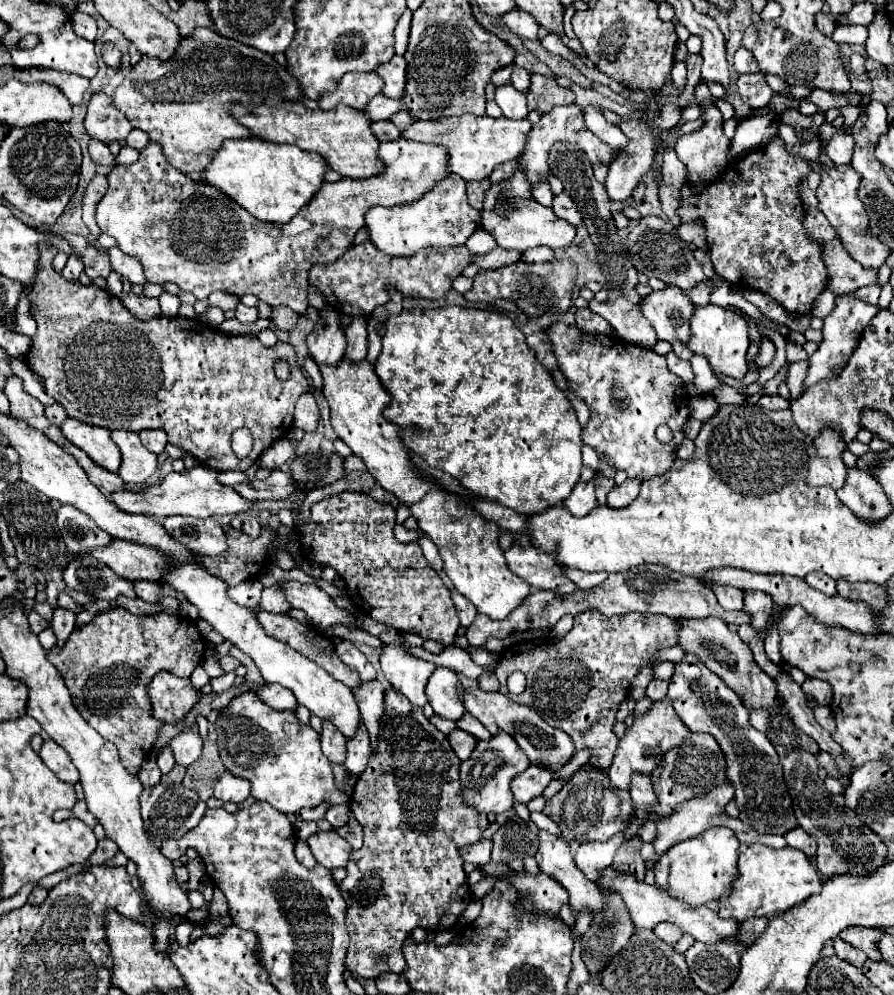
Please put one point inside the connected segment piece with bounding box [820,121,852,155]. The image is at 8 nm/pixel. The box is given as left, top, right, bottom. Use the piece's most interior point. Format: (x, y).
(827, 131)

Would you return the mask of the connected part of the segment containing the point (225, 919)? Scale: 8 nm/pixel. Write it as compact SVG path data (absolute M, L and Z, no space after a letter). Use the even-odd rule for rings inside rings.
M214 889L214 899L210 903L210 923L204 929L208 935L218 935L218 933L222 933L224 927L228 927L232 923L226 903L228 901L226 901L224 893L220 889Z

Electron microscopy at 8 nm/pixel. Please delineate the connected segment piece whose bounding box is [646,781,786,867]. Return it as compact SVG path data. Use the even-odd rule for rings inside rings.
M726 781L724 785L714 787L714 789L712 789L710 793L706 793L706 795L694 797L694 799L686 801L684 805L678 805L670 817L660 819L660 821L658 821L658 837L656 837L656 841L654 841L656 853L654 853L654 857L646 859L646 867L652 867L672 845L684 841L684 839L696 837L696 835L700 835L702 831L706 831L706 829L710 829L710 827L718 827L718 825L730 827L730 829L736 833L736 837L738 837L740 843L764 843L764 845L770 845L770 847L786 847L786 841L784 841L782 835L760 835L760 833L756 833L752 827L744 825L740 819L730 819L730 817L726 817L726 815L724 815L724 807L726 807L728 801L732 801L732 797L734 797L734 787L730 785L730 781Z

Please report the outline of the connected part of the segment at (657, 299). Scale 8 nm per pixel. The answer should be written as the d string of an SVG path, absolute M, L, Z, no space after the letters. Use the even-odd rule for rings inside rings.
M668 285L662 291L652 291L650 295L642 297L638 307L654 327L658 339L672 343L674 353L680 359L690 361L694 353L686 349L686 343L696 305L692 305L688 295L676 285Z

